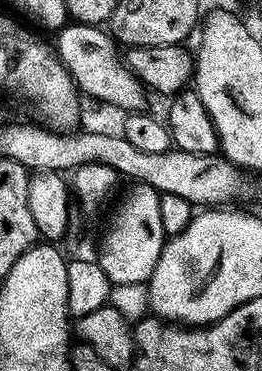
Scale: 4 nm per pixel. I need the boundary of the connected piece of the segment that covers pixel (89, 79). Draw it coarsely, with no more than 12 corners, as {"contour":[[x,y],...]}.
{"contour":[[69,22],[56,56],[85,96],[136,113],[146,88],[103,26]]}

